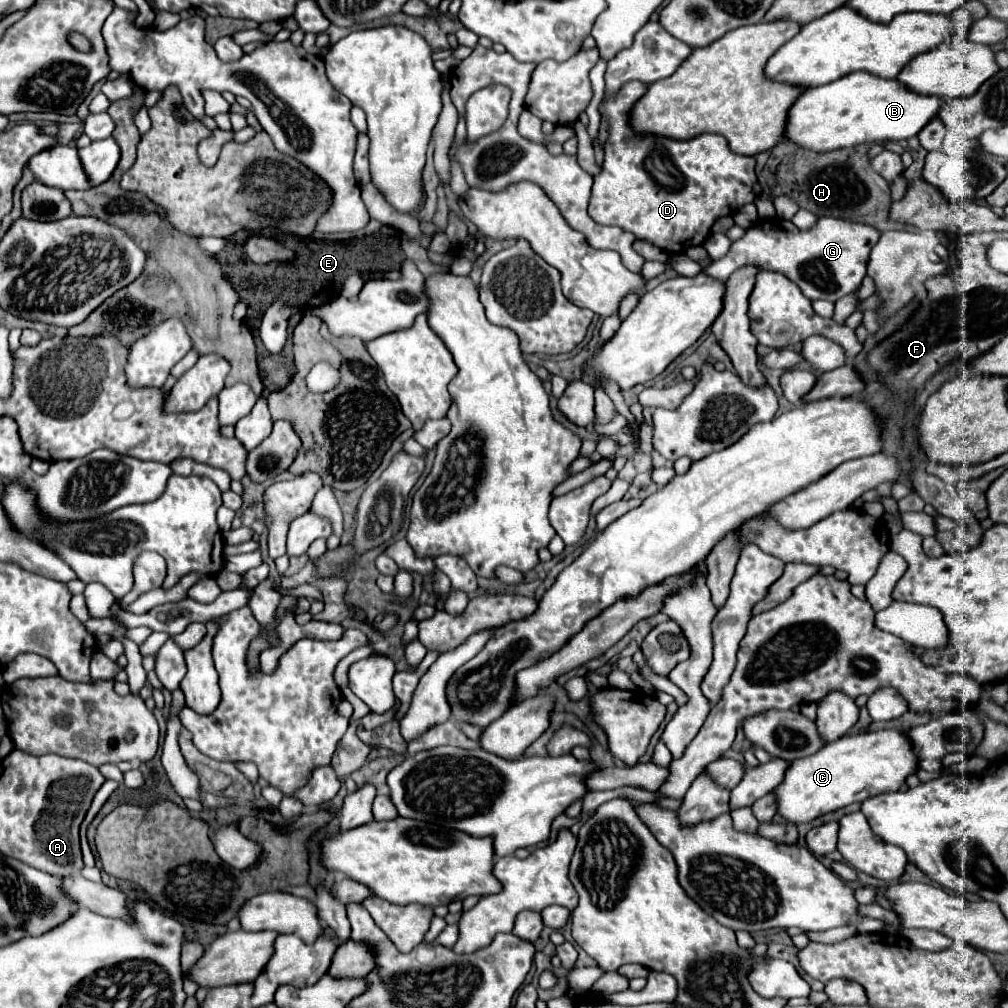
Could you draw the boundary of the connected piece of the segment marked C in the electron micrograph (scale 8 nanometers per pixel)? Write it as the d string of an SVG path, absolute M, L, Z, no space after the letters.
M874 731L860 735L844 735L828 743L810 757L796 759L788 765L782 783L772 791L776 797L776 813L788 823L800 825L812 819L842 809L852 803L862 803L880 793L898 791L904 779L916 769L916 755L904 731Z

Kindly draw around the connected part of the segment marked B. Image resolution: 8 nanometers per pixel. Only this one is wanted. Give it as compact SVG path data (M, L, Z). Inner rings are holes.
M858 71L854 75L846 75L846 79L838 79L838 83L826 83L816 89L806 89L792 103L786 119L784 139L798 147L806 147L810 151L834 151L844 147L856 147L862 143L884 143L884 141L902 141L920 133L920 129L938 113L940 107L938 97L914 95L906 87L902 87L896 79L878 79L870 73Z

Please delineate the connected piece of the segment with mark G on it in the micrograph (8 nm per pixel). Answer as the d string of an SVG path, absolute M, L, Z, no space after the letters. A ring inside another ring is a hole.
M778 217L764 219L746 229L746 235L734 241L722 259L716 259L704 267L704 273L725 282L734 271L738 271L738 267L756 265L760 271L780 271L798 283L802 295L812 301L826 299L836 303L840 297L860 287L866 275L870 249L876 245L878 237L880 233L870 225L834 217L820 217L818 223L808 231L800 231L790 221L782 221Z

